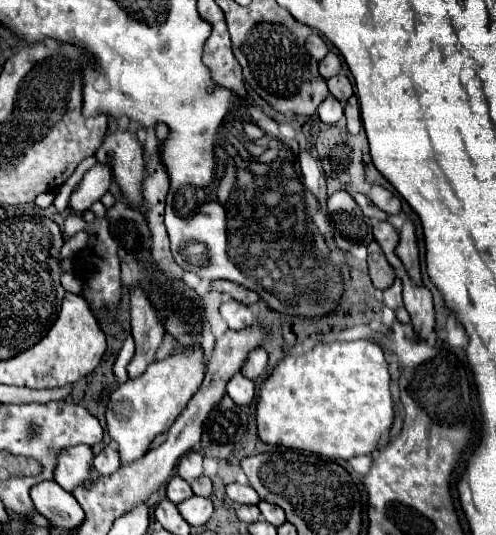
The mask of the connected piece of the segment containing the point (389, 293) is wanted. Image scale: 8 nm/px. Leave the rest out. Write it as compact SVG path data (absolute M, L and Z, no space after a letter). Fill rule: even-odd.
M395 278L395 282L391 284L391 288L383 290L383 302L385 302L385 306L389 306L395 312L395 316L397 316L399 322L409 322L409 314L407 314L407 310L403 306L401 292L403 292L403 284L401 284L399 278Z

